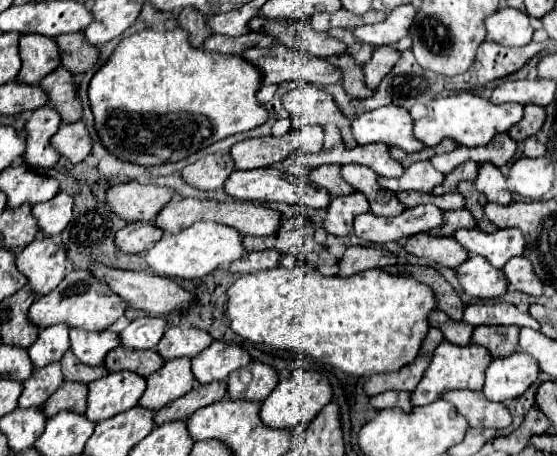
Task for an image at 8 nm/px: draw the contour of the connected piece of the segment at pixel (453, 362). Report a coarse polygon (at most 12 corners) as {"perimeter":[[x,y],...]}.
{"perimeter":[[442,341],[410,401],[450,389],[480,391],[492,357]]}

